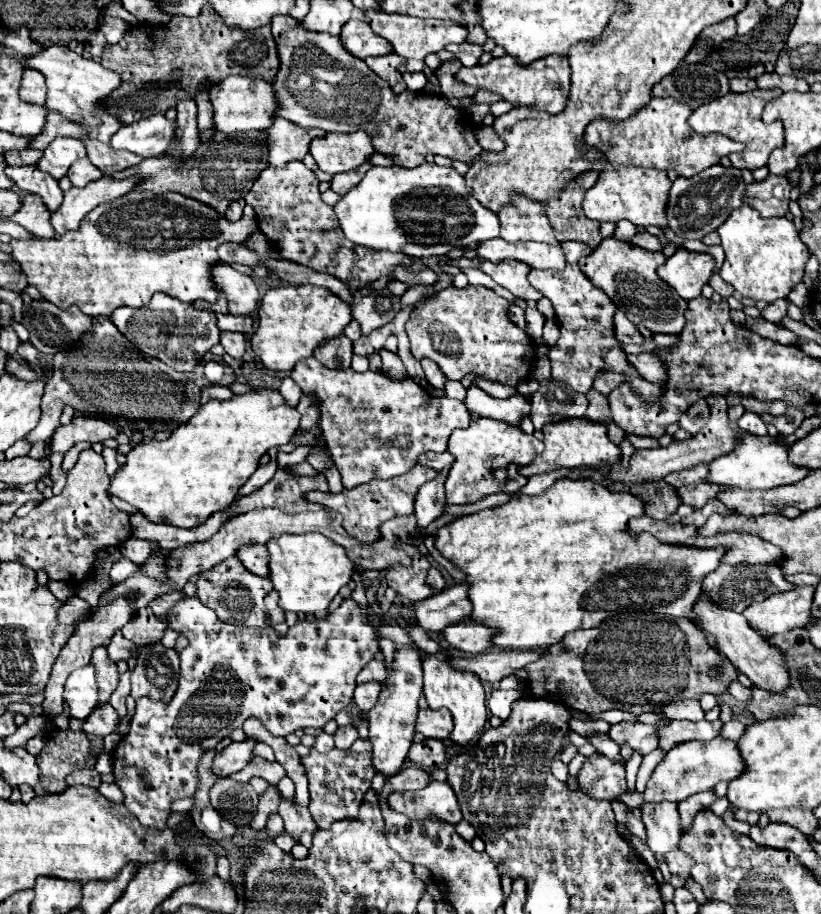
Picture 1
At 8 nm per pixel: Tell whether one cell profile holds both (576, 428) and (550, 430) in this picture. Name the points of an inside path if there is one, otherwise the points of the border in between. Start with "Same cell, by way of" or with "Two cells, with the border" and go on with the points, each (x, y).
Same cell, by way of (563, 430)

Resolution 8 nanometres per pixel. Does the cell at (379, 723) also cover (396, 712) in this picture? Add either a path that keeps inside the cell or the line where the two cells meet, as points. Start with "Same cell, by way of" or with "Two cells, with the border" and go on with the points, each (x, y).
Same cell, by way of (388, 716)

